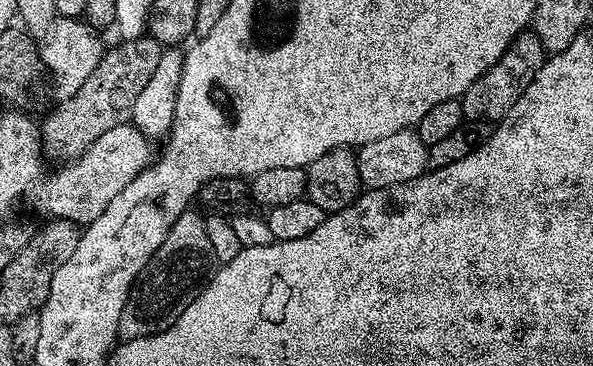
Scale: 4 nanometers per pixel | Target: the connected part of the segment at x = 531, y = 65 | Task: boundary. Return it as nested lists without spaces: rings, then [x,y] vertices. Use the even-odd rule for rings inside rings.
[[[525,29],[521,35],[514,37],[506,53],[502,53],[494,66],[485,75],[478,77],[478,81],[474,81],[474,85],[470,85],[470,89],[466,89],[466,93],[460,96],[465,120],[476,125],[499,123],[506,117],[506,113],[510,113],[514,101],[518,101],[518,97],[522,97],[522,93],[526,93],[526,89],[536,80],[538,69],[542,69],[545,58],[544,46],[542,41],[538,41],[535,31]]]

